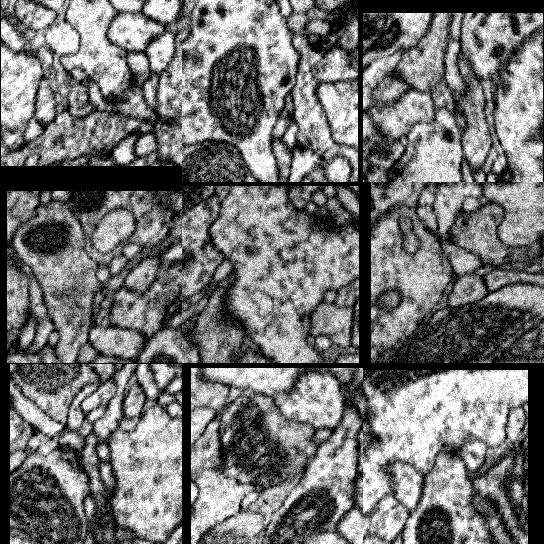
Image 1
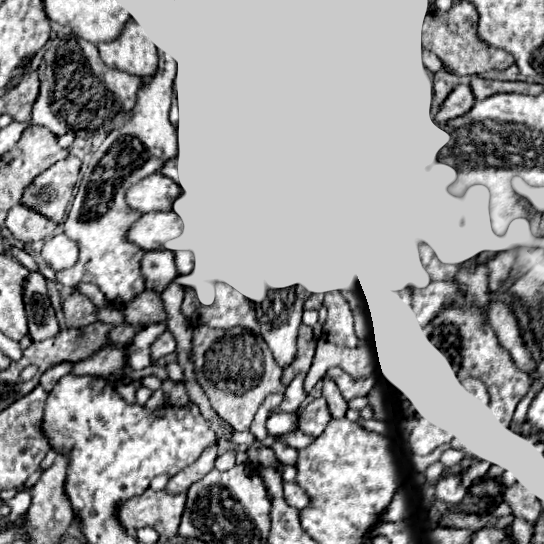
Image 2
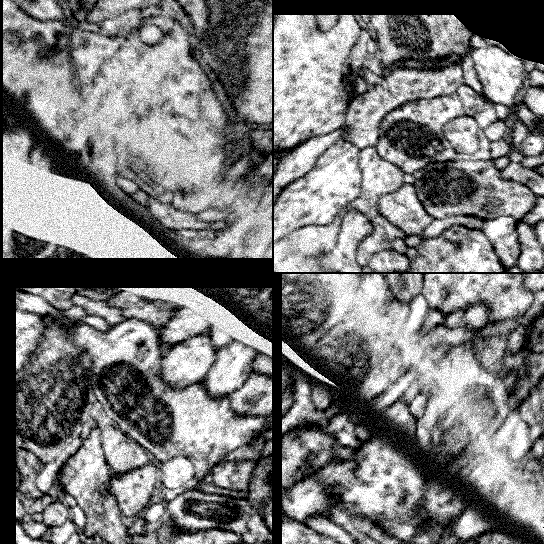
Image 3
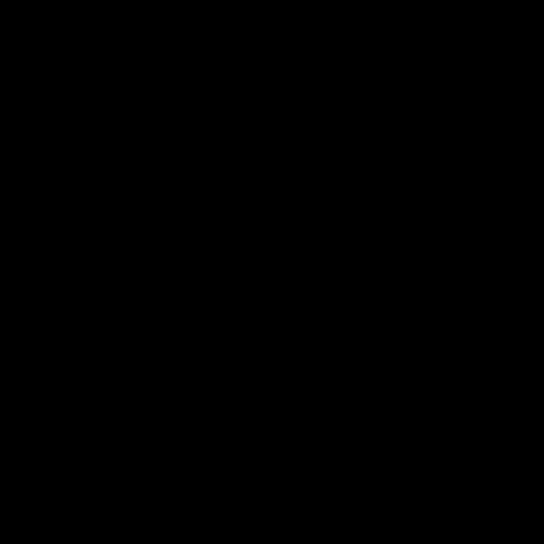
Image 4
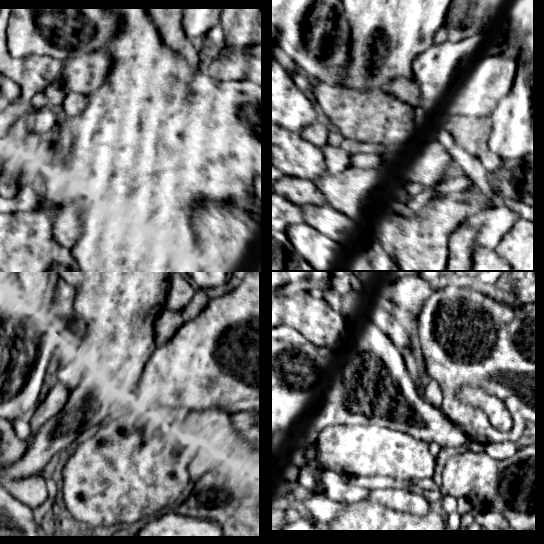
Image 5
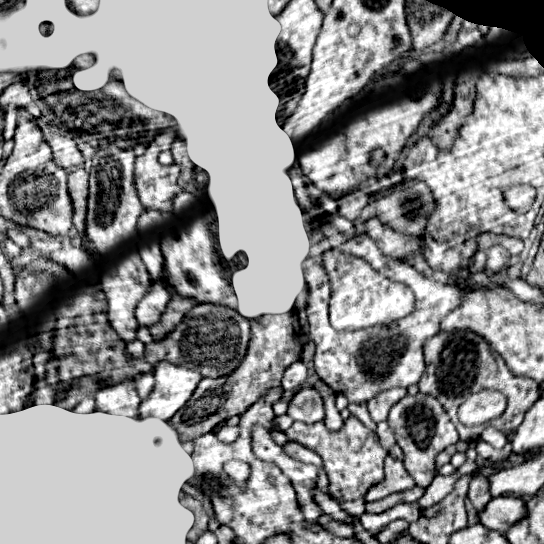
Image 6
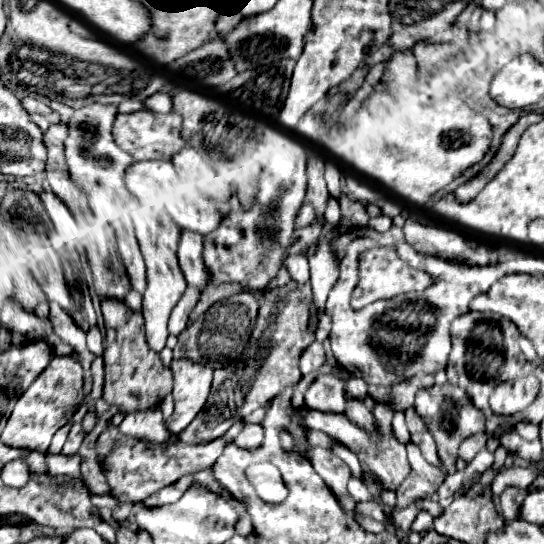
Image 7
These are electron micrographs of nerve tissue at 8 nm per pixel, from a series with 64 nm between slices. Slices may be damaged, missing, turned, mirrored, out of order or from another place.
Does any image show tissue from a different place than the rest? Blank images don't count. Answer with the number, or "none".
5

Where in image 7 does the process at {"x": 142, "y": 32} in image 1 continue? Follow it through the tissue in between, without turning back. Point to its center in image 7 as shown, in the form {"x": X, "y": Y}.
{"x": 188, "y": 211}

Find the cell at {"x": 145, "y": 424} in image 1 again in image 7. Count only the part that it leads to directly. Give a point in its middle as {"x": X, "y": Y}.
{"x": 383, "y": 466}

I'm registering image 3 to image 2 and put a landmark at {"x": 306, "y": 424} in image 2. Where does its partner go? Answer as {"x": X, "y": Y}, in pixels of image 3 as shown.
{"x": 406, "y": 290}

